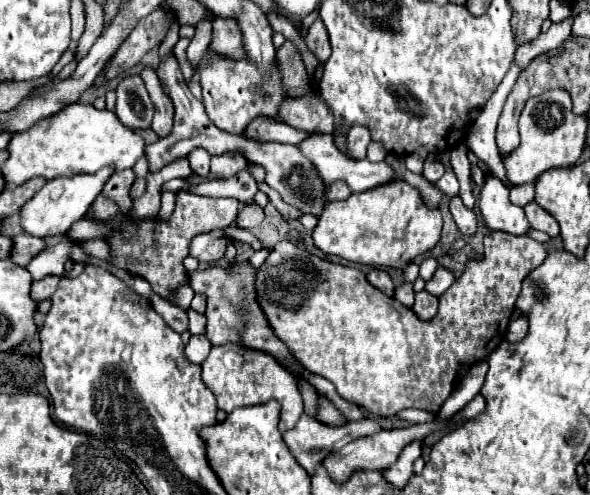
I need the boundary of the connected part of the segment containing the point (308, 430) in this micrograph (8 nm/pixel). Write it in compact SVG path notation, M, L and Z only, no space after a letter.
M302 414L302 418L296 424L296 428L284 432L282 438L284 438L286 446L290 448L290 452L294 454L294 458L298 460L298 464L302 464L302 468L312 474L314 468L316 468L316 464L320 464L328 456L328 452L344 448L348 442L352 442L352 440L356 440L360 436L366 436L370 432L378 432L378 430L380 430L380 424L372 416L362 418L358 422L348 422L344 426L328 426L328 424L322 424L322 422L318 422L318 420L310 418L310 416Z

